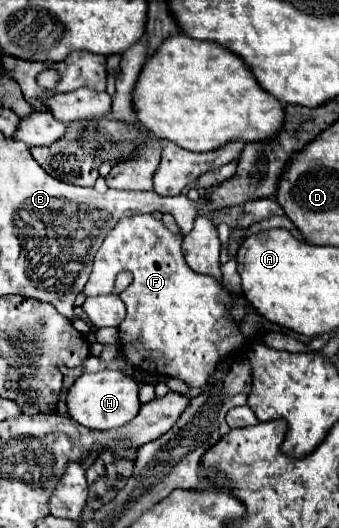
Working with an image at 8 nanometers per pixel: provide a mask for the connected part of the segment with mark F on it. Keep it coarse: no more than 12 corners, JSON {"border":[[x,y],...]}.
{"border":[[152,215],[116,223],[84,295],[120,271],[118,349],[204,387],[260,331],[286,331],[188,269]]}

